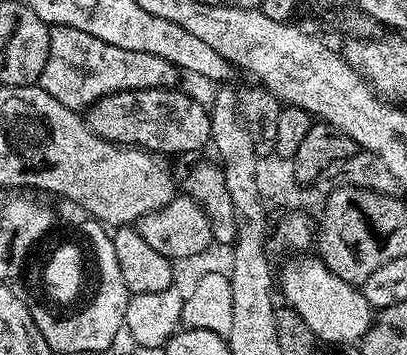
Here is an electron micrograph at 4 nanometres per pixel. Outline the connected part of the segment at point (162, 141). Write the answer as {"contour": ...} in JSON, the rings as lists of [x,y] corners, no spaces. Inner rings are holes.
{"contour":[[[178,88],[134,89],[105,95],[86,110],[85,120],[96,135],[115,145],[133,145],[148,153],[195,153],[211,140],[211,115],[199,101]]]}

